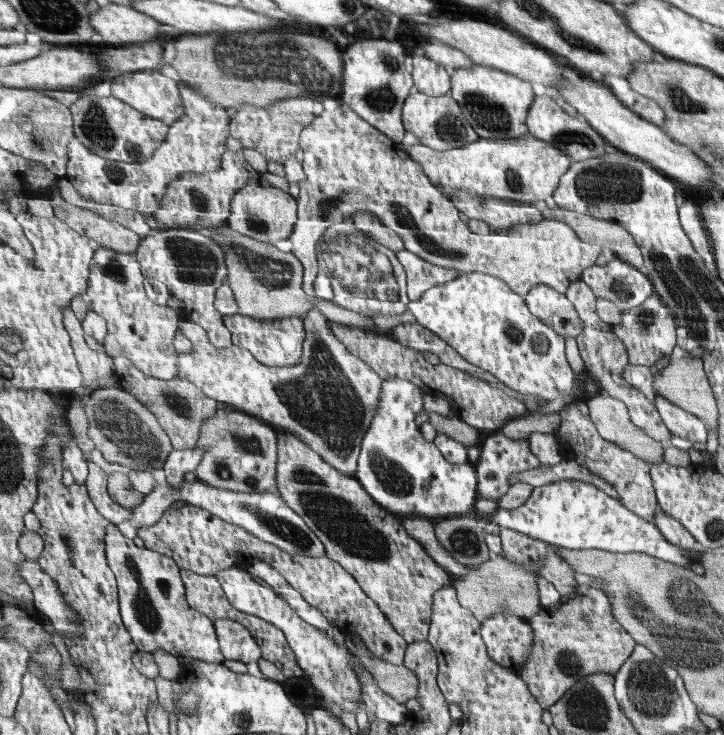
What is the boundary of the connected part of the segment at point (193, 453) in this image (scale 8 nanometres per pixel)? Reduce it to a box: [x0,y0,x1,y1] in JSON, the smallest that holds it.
[162,446,205,488]

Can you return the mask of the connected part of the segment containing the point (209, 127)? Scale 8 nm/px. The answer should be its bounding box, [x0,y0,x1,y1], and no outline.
[65,43,232,216]

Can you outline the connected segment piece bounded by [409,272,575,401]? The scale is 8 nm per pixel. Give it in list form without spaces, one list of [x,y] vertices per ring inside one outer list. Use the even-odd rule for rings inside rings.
[[[486,273],[461,274],[452,282],[431,288],[417,302],[410,301],[409,311],[417,323],[451,344],[467,362],[491,372],[503,385],[521,395],[545,400],[571,396],[575,376],[565,356],[565,336],[546,326],[527,307],[526,298],[515,293],[505,281]]]

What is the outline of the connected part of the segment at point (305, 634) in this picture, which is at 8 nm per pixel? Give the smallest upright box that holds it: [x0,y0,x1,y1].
[216,566,362,718]

